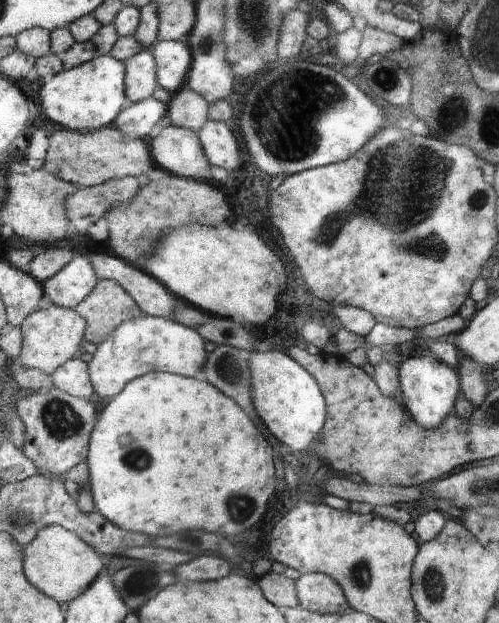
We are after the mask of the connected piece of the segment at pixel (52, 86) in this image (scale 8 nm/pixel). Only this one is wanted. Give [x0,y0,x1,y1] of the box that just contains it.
[40,54,128,132]

